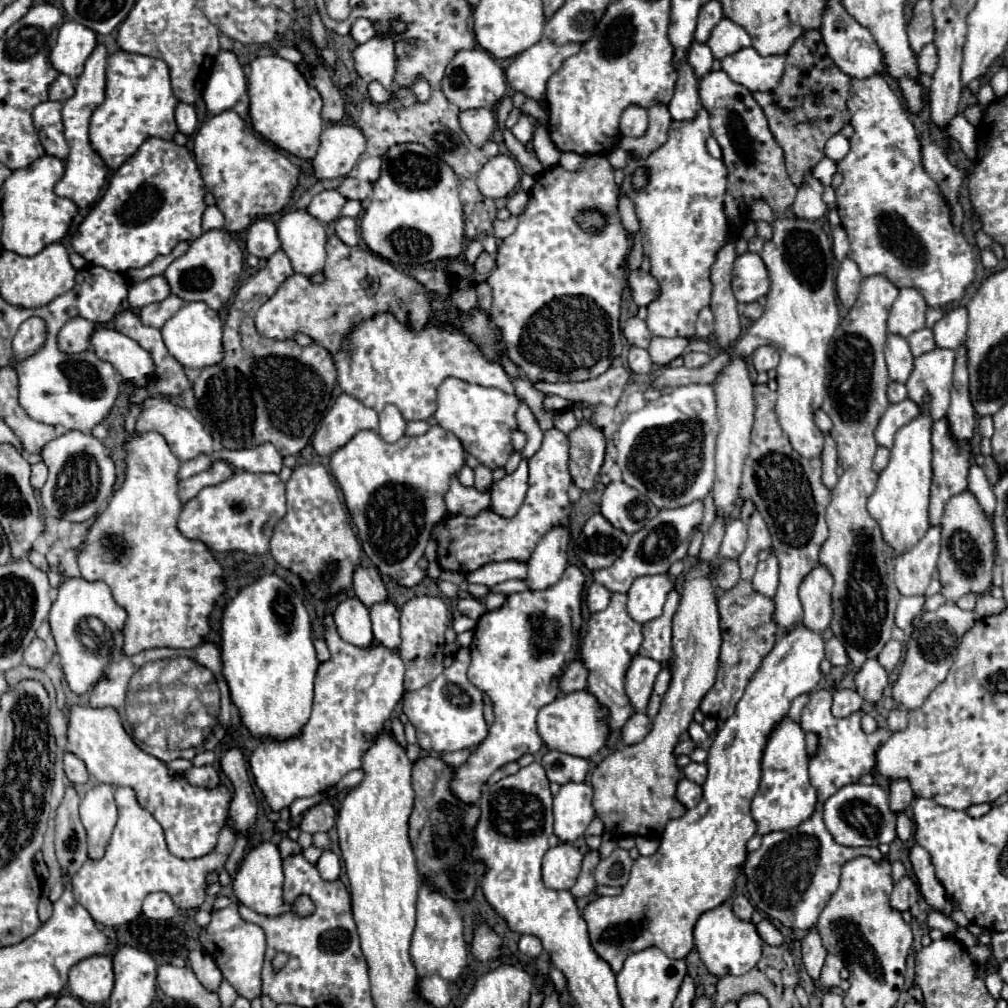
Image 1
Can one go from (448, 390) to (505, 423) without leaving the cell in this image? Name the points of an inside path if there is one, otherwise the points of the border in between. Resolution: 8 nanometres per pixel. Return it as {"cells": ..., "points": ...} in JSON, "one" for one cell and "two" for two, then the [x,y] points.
{"cells":"one","points":[[459,399],[475,420],[496,416]]}

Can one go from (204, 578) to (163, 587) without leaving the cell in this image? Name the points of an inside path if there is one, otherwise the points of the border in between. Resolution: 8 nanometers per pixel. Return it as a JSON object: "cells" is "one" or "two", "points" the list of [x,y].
{"cells":"one","points":[[188,578],[167,593]]}

